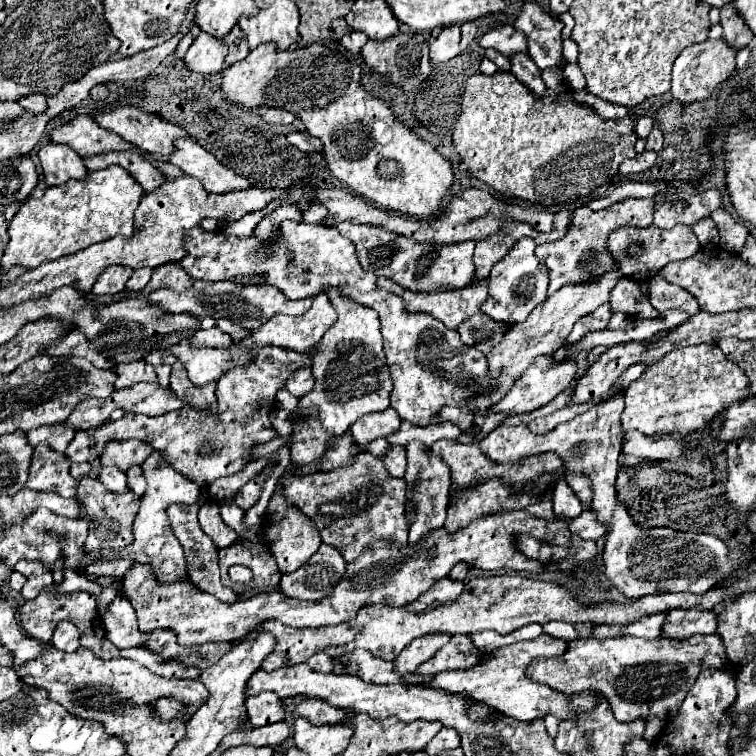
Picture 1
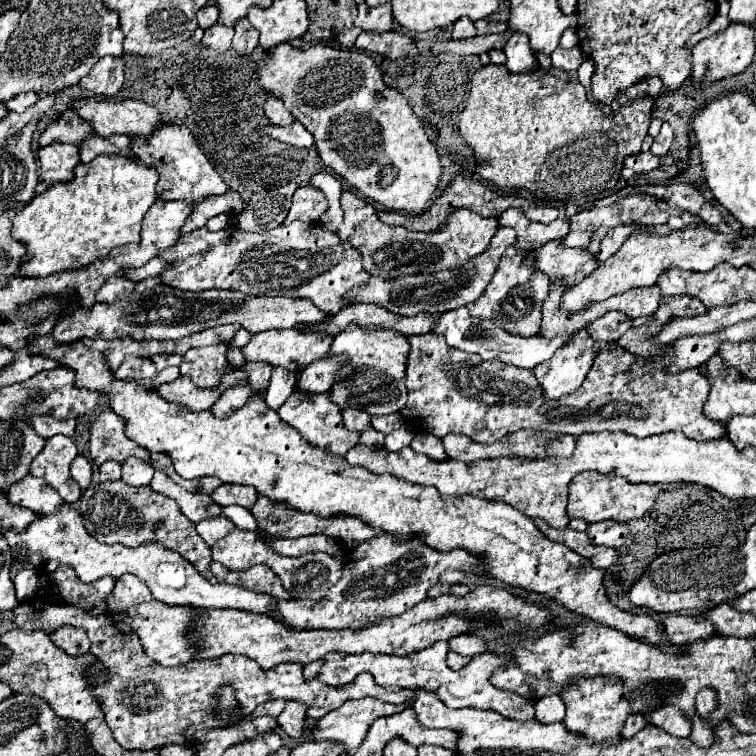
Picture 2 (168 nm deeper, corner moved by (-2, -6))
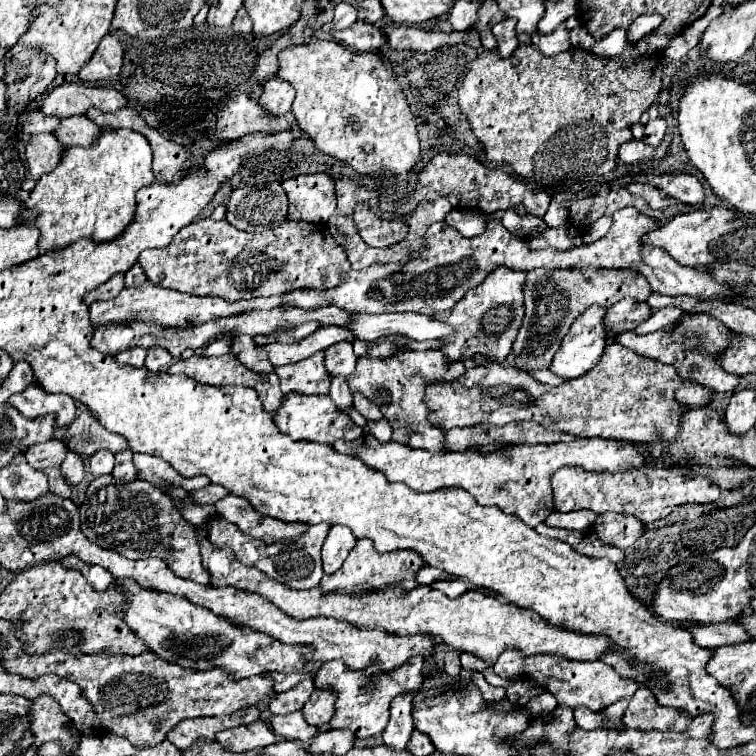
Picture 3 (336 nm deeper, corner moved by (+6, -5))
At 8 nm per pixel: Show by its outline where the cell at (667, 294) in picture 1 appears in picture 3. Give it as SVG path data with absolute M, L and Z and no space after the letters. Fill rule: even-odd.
M701 312L701 314L683 314L675 324L669 324L669 326L665 326L657 332L645 334L645 336L637 336L633 330L621 332L615 336L615 342L621 346L627 346L629 350L633 350L639 356L647 356L651 360L679 368L681 376L691 376L691 380L695 380L701 386L707 386L715 392L731 392L741 384L741 376L723 372L723 366L719 364L719 356L727 350L727 346L733 342L733 338L735 336L731 330L727 330L727 326L723 326L717 318L711 318L711 314ZM689 336L697 336L699 344L693 348L687 348L685 340Z

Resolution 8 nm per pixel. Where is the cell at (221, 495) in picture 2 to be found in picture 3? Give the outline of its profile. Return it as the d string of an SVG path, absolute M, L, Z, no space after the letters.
M209 484L209 486L205 486L203 490L195 490L195 492L191 492L191 500L199 502L199 504L215 504L217 500L225 498L227 494L229 494L227 488L217 486L217 484Z

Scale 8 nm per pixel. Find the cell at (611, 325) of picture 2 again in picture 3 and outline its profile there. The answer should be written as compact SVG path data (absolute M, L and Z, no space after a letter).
M631 298L621 300L617 304L613 304L611 308L607 308L605 312L607 316L603 316L603 326L609 334L619 334L625 330L635 330L645 318L649 318L651 308L647 306L647 302L639 304Z

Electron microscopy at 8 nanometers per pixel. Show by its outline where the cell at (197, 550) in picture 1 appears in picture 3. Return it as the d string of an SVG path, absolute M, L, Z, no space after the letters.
M111 474L95 478L87 492L85 502L79 506L81 532L95 544L117 550L127 558L163 558L169 568L199 584L209 584L211 576L201 566L197 528L187 524L173 501L161 488L147 480L121 482Z

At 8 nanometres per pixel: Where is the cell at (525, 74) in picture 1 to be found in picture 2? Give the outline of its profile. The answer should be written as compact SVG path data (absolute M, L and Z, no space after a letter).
M513 33L507 41L507 45L503 47L505 55L507 55L507 69L511 73L523 73L523 71L533 71L537 67L537 59L531 53L529 41L525 33Z

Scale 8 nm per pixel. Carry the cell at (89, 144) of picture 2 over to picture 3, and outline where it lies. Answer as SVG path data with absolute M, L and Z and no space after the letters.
M73 116L67 120L61 120L59 128L55 130L57 140L65 146L65 148L87 148L91 142L97 140L99 136L99 128L95 122L91 122L87 116Z

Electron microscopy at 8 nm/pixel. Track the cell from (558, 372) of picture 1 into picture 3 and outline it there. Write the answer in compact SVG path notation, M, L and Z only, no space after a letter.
M589 308L579 316L567 336L561 342L559 352L553 356L549 370L567 380L579 378L589 372L601 358L607 344L607 332L603 328L603 308Z

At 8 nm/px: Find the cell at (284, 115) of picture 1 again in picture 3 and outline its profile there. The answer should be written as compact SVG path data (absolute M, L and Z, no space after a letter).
M273 78L263 84L259 106L267 116L287 116L293 98L295 98L295 90L291 88L291 84Z

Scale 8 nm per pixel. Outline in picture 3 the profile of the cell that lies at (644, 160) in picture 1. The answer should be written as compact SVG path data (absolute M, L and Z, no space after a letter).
M631 140L631 142L627 142L627 144L623 144L619 148L619 162L623 162L623 164L635 164L635 162L653 158L653 154L655 154L655 148L643 144L639 140Z

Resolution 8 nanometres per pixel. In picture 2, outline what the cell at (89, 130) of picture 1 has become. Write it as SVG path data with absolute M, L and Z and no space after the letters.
M71 109L63 111L57 119L53 119L47 129L39 135L39 145L51 145L51 143L73 143L79 145L89 133L91 133L91 125L87 121L83 121L77 113L73 113Z

